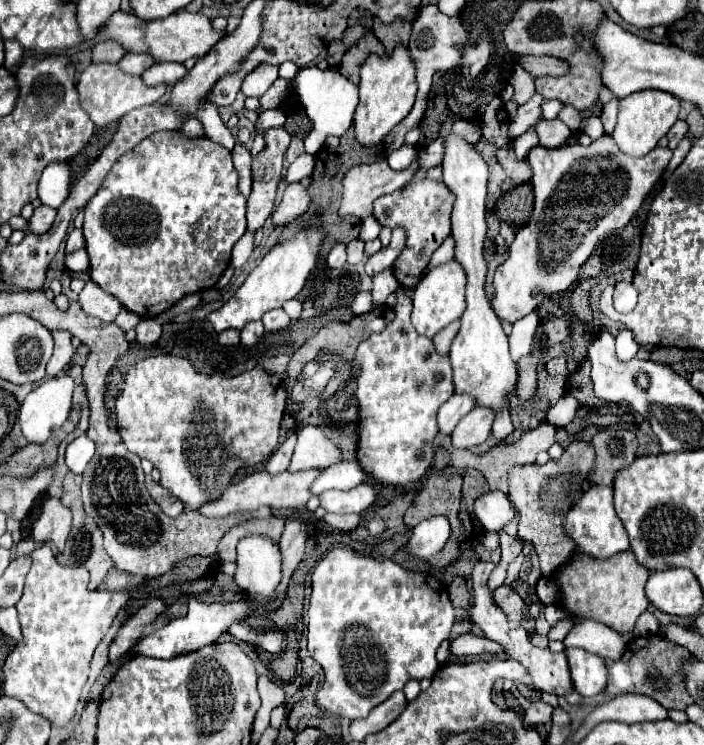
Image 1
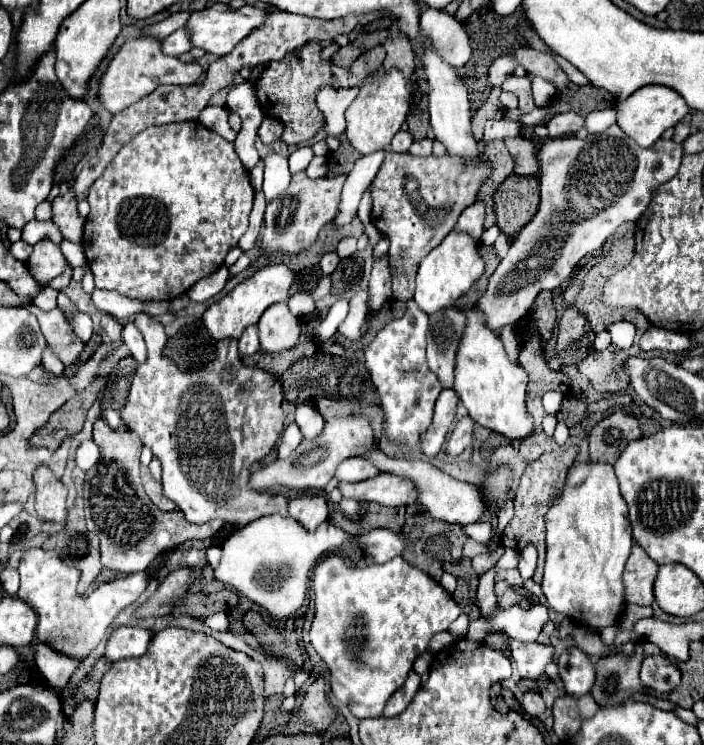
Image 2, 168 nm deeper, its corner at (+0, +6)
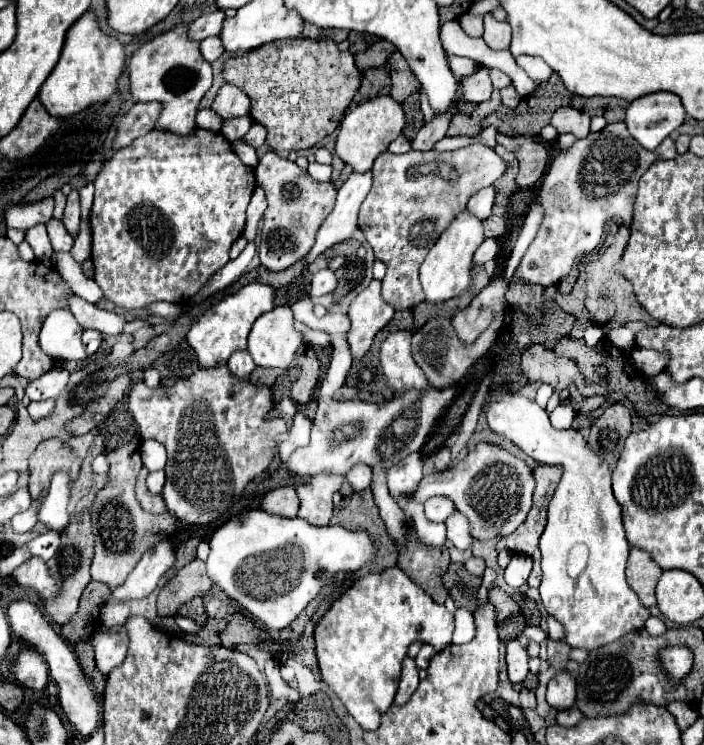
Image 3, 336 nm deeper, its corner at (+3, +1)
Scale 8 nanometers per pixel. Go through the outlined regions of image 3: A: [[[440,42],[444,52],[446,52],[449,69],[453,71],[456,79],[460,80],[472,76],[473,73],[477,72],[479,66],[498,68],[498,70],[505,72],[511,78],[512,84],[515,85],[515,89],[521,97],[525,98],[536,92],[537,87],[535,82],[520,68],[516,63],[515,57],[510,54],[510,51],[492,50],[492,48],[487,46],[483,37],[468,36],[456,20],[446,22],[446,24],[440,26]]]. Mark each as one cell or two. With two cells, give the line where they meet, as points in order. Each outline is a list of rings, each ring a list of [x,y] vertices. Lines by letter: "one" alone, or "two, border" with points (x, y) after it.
A: two, border (446, 55), (455, 54), (469, 57), (479, 65)

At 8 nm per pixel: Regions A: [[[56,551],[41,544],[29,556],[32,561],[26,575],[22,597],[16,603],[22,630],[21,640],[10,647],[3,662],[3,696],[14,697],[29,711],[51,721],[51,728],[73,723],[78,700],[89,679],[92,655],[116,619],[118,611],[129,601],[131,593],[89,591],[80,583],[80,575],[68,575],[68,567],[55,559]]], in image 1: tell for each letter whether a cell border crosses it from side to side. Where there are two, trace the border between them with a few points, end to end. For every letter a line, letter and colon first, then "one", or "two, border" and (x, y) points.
A: one

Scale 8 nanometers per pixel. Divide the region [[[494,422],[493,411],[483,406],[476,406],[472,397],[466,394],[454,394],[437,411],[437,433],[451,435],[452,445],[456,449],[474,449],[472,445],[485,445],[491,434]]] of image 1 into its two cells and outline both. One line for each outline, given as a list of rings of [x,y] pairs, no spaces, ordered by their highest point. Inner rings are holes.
[[[454,394],[437,411],[437,433],[451,435],[460,419],[476,406],[472,397],[466,394]]]
[[[474,406],[452,431],[452,445],[456,449],[474,449],[472,445],[485,445],[494,422],[493,411],[483,406]]]

